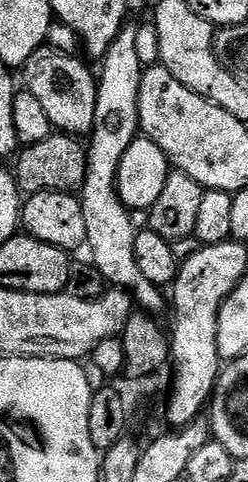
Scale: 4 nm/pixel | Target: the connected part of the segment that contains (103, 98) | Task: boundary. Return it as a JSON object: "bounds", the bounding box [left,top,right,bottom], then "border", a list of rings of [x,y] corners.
{"bounds":[81,24,165,315],"border":[[[124,24],[123,30],[113,39],[106,56],[101,59],[103,70],[98,70],[97,115],[95,127],[89,134],[87,170],[81,190],[87,228],[86,248],[91,249],[90,264],[107,280],[108,286],[131,294],[134,304],[142,312],[159,315],[165,309],[165,293],[160,286],[149,283],[137,267],[135,235],[137,225],[131,222],[132,210],[128,209],[118,195],[118,168],[122,156],[130,144],[140,136],[139,96],[145,66],[137,55],[137,31],[139,25]]]}

